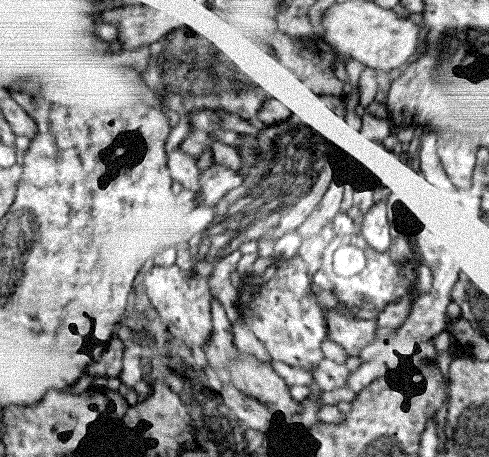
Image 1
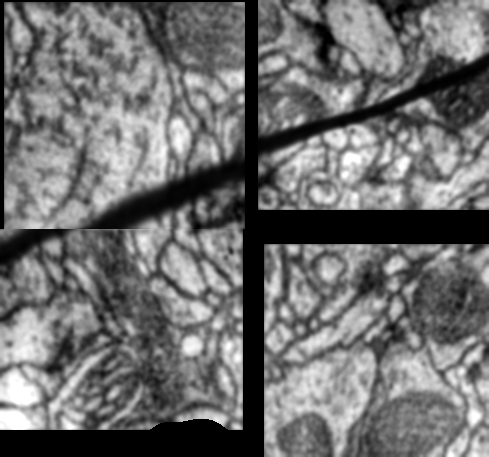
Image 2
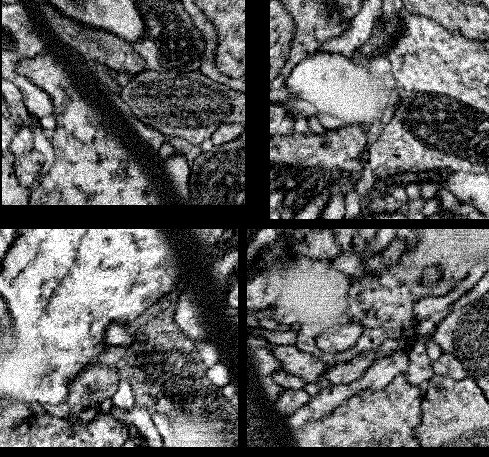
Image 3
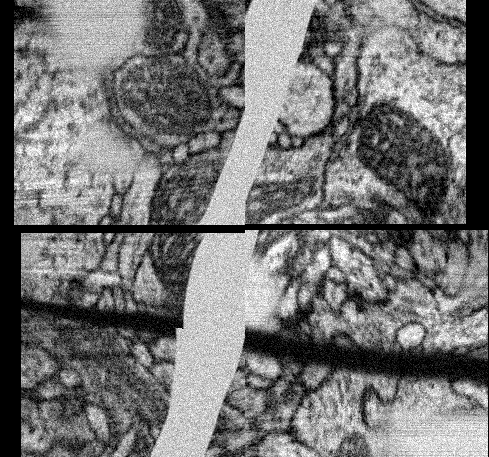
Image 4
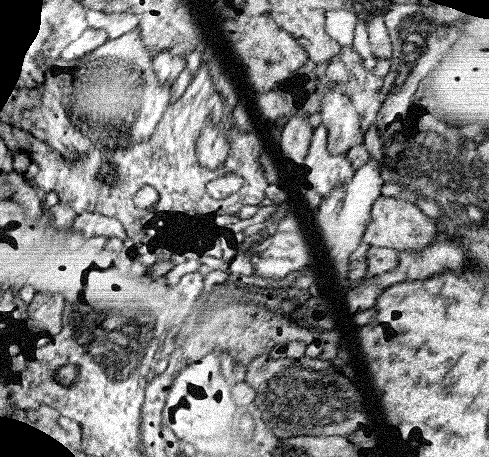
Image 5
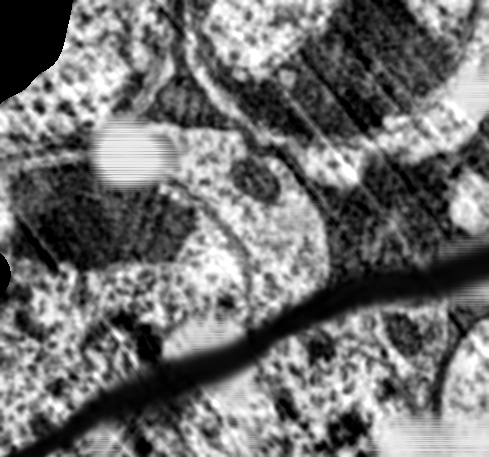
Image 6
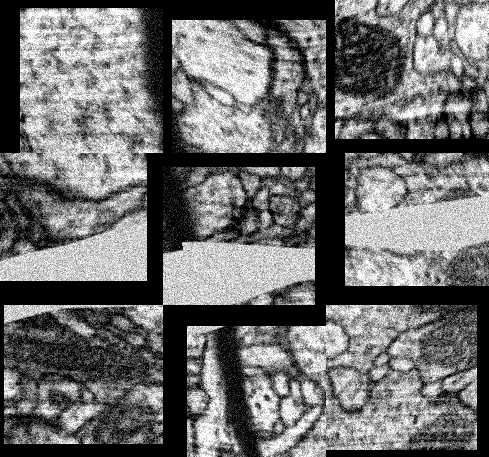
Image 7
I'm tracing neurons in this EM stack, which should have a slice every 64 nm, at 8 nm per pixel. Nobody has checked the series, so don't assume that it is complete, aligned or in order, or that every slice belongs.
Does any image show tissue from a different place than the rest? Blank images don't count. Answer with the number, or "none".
6

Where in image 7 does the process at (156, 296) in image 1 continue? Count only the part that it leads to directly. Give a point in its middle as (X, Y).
(156, 312)

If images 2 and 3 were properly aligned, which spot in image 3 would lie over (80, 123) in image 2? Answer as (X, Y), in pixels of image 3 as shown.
(117, 168)

